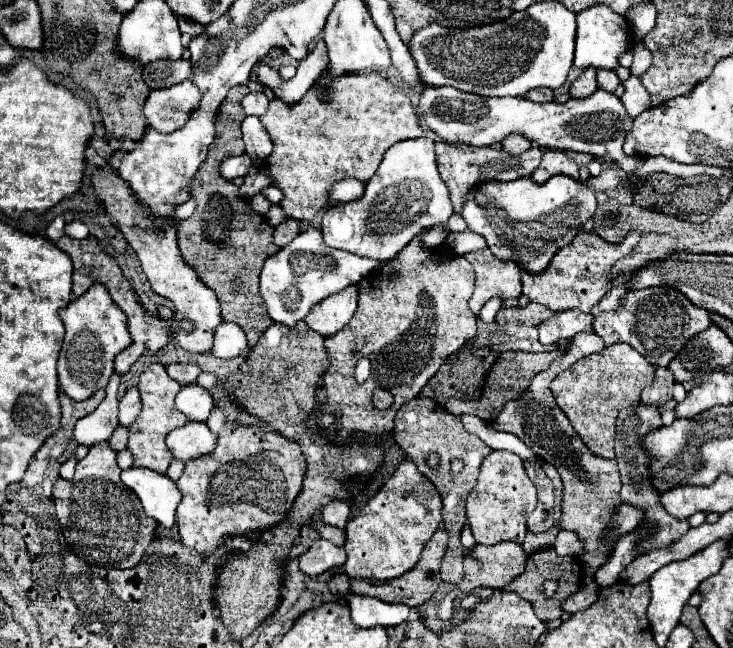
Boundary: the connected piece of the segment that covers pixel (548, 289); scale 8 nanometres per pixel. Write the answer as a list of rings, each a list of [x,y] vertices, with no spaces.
[[[581,230],[575,240],[567,246],[563,246],[555,256],[551,258],[549,268],[545,268],[539,274],[531,274],[521,270],[521,282],[523,282],[523,294],[531,298],[531,302],[539,302],[547,306],[553,312],[577,308],[581,312],[591,312],[595,304],[599,304],[605,294],[609,292],[613,284],[613,264],[633,252],[633,248],[639,244],[641,232],[633,230],[629,232],[621,242],[607,242],[593,230]]]

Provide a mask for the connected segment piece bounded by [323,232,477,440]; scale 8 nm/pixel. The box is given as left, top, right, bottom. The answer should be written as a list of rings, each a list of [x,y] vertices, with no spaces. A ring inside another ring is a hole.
[[[421,232],[419,236],[415,236],[415,240],[411,240],[411,244],[407,244],[407,248],[403,248],[403,252],[399,252],[399,256],[395,256],[395,260],[383,262],[381,270],[377,270],[373,276],[369,276],[369,278],[365,278],[365,280],[361,280],[361,282],[357,284],[357,288],[359,288],[359,306],[357,306],[357,312],[353,314],[353,318],[349,320],[349,324],[347,324],[341,332],[337,332],[337,334],[331,336],[331,338],[325,338],[327,350],[329,350],[329,358],[331,358],[331,366],[329,366],[329,370],[325,372],[323,380],[325,380],[325,392],[327,392],[327,406],[333,408],[335,418],[337,418],[337,424],[335,424],[335,426],[337,426],[337,430],[335,430],[335,440],[345,440],[347,434],[351,434],[351,432],[367,432],[367,434],[381,434],[381,436],[389,434],[389,432],[393,430],[395,412],[397,412],[407,400],[413,400],[413,398],[421,392],[421,388],[427,384],[427,380],[429,380],[429,378],[439,370],[439,366],[447,360],[447,356],[453,354],[453,352],[457,352],[457,350],[459,350],[469,338],[473,338],[475,332],[477,332],[477,326],[475,326],[475,324],[477,324],[477,316],[467,308],[469,298],[471,298],[471,294],[473,294],[473,284],[475,284],[475,272],[473,272],[471,264],[467,262],[465,256],[447,256],[447,254],[441,252],[441,248],[427,248],[427,246],[423,246],[421,236],[423,236],[423,232]],[[359,358],[369,358],[369,360],[371,360],[371,366],[373,366],[373,368],[371,368],[371,376],[369,376],[363,384],[359,384],[359,382],[353,378],[353,370],[355,370]],[[377,388],[389,390],[389,392],[393,394],[393,398],[395,398],[395,404],[389,406],[387,410],[377,410],[377,408],[371,404],[371,402],[373,402],[373,392],[375,392]]]

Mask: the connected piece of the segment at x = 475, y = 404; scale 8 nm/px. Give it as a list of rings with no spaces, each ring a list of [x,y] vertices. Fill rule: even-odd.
[[[501,352],[497,362],[491,366],[491,372],[487,376],[487,382],[485,382],[485,388],[483,388],[483,394],[479,400],[459,400],[459,398],[451,398],[445,408],[451,412],[451,414],[475,414],[479,418],[483,418],[485,422],[493,422],[501,408],[509,402],[509,400],[515,400],[521,396],[523,390],[527,390],[531,378],[541,372],[541,370],[547,370],[549,364],[557,358],[559,352],[543,352],[543,354],[531,354],[531,352]]]

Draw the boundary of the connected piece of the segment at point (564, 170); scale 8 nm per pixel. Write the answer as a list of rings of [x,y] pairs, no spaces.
[[[545,150],[539,168],[531,174],[531,180],[535,180],[535,184],[543,184],[555,174],[567,174],[579,178],[579,166],[563,150]]]

